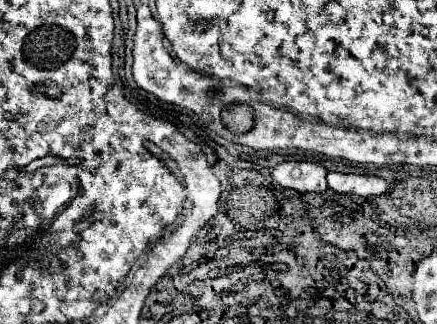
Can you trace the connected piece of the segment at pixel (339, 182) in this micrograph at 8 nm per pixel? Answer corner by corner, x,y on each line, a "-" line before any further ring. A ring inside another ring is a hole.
328,172
328,188
338,194
358,194
364,198
380,196
386,192
386,180
378,176
366,174
342,174
342,172

